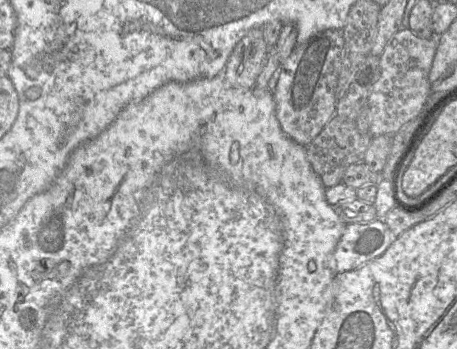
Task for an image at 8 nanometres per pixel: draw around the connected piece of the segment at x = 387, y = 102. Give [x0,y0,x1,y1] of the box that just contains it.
[367,28,437,137]

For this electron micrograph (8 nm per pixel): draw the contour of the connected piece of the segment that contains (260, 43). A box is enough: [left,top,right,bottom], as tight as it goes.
[222,27,267,88]

